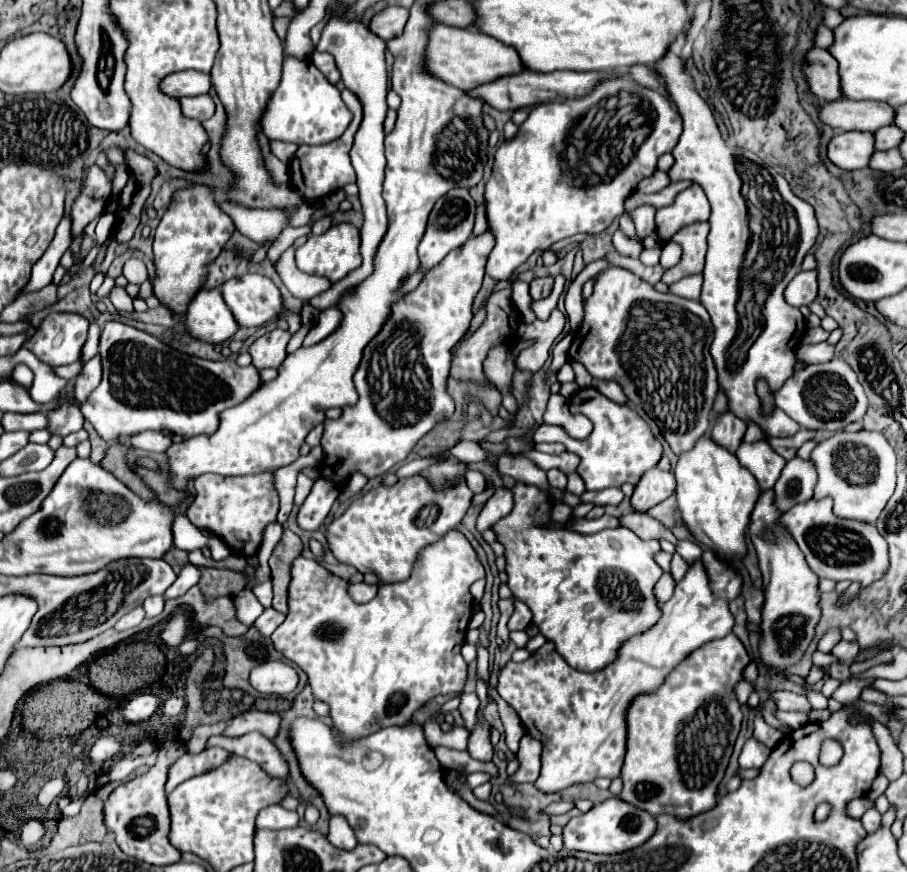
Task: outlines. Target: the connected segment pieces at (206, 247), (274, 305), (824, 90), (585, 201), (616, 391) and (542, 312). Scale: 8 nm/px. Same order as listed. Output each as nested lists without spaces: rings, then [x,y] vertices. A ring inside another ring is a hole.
[[[190,186],[176,192],[172,204],[162,216],[154,236],[154,266],[156,278],[152,282],[154,296],[184,320],[186,306],[208,278],[208,266],[222,252],[224,244],[234,232],[234,222],[216,206],[216,194],[206,186]]]
[[[244,274],[242,278],[232,278],[222,286],[224,300],[228,308],[232,310],[236,322],[240,326],[264,326],[272,318],[276,318],[282,312],[282,294],[276,288],[276,284],[260,274]]]
[[[812,46],[806,52],[806,66],[802,68],[810,92],[820,100],[836,100],[840,94],[840,76],[836,60],[822,48]]]
[[[614,76],[614,78],[604,78],[600,80],[600,84],[596,84],[592,88],[590,94],[582,96],[582,98],[566,98],[566,100],[552,100],[552,102],[544,102],[534,106],[534,110],[530,112],[530,116],[526,118],[526,122],[520,126],[518,136],[514,136],[512,140],[504,140],[496,154],[494,154],[494,168],[492,168],[492,176],[486,182],[486,206],[488,206],[488,226],[492,230],[492,234],[496,236],[496,246],[492,248],[490,256],[488,256],[488,264],[486,264],[486,274],[494,280],[508,280],[512,278],[512,272],[516,266],[520,266],[522,262],[528,260],[528,256],[536,250],[546,250],[548,246],[552,246],[554,242],[568,238],[568,236],[576,236],[576,234],[598,234],[602,230],[606,230],[612,220],[616,216],[620,216],[624,212],[624,200],[630,196],[630,192],[638,186],[638,182],[646,176],[650,176],[656,170],[656,162],[662,154],[672,152],[672,148],[678,142],[678,136],[682,134],[682,120],[680,114],[672,108],[670,100],[660,94],[658,90],[640,86],[638,82],[630,80],[628,76]]]
[[[596,380],[596,390],[598,392],[602,392],[606,398],[610,398],[610,400],[614,400],[616,404],[626,404],[628,402],[628,398],[624,396],[624,392],[620,390],[620,386],[616,386],[614,382],[604,382],[604,380]]]
[[[556,276],[554,288],[552,288],[550,296],[544,298],[544,300],[532,302],[532,312],[536,314],[538,320],[548,320],[548,318],[550,318],[550,312],[556,308],[556,302],[558,302],[558,296],[560,296],[562,288],[564,288],[564,278],[562,278],[562,276]]]

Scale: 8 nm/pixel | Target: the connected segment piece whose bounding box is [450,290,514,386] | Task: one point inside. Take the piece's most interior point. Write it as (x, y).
(469, 353)

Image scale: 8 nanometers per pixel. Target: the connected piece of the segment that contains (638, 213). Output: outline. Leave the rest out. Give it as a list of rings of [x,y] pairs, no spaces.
[[[644,204],[644,206],[638,206],[636,210],[626,212],[626,214],[632,218],[632,222],[634,222],[636,232],[638,232],[640,238],[646,238],[646,236],[650,236],[654,232],[654,228],[656,228],[654,226],[654,214],[656,214],[654,206]]]

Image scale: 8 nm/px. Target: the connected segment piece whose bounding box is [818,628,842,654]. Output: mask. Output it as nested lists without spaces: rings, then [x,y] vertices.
[[[834,628],[834,630],[828,630],[828,632],[820,638],[820,642],[818,642],[818,650],[820,650],[820,652],[826,652],[826,654],[832,652],[832,648],[840,642],[840,638],[842,638],[842,636],[840,636],[840,630],[836,630],[836,628]]]

